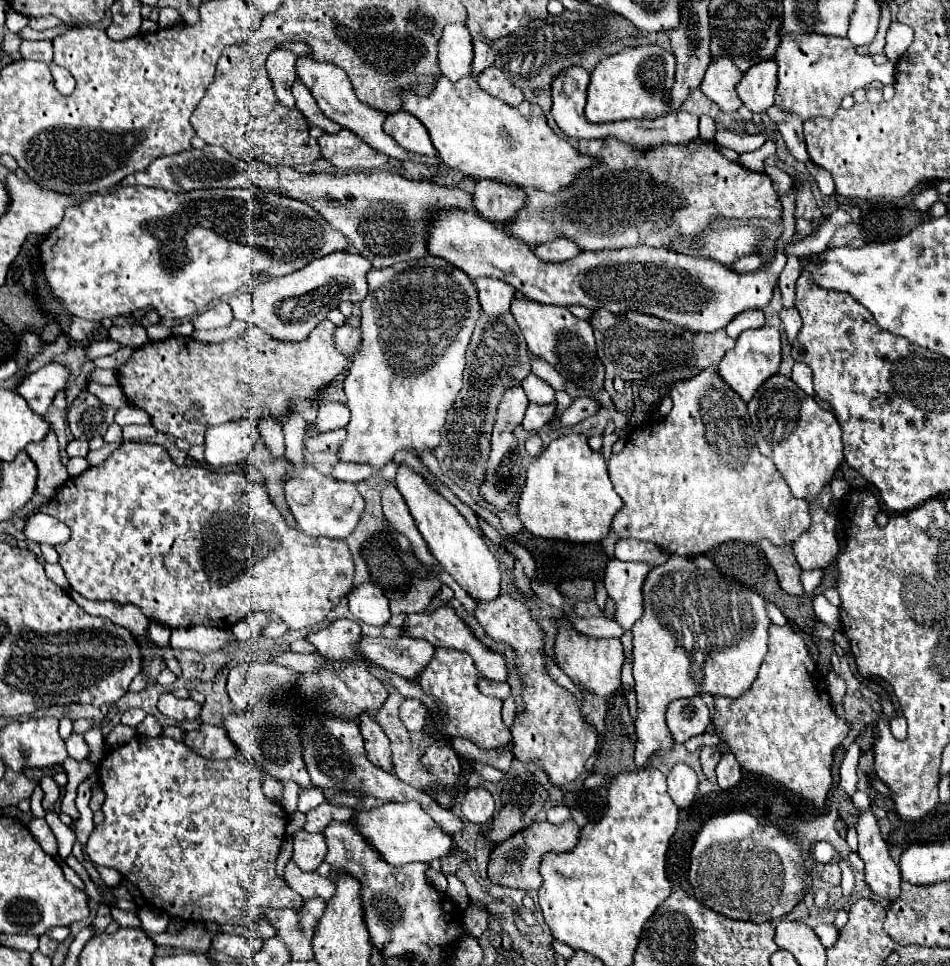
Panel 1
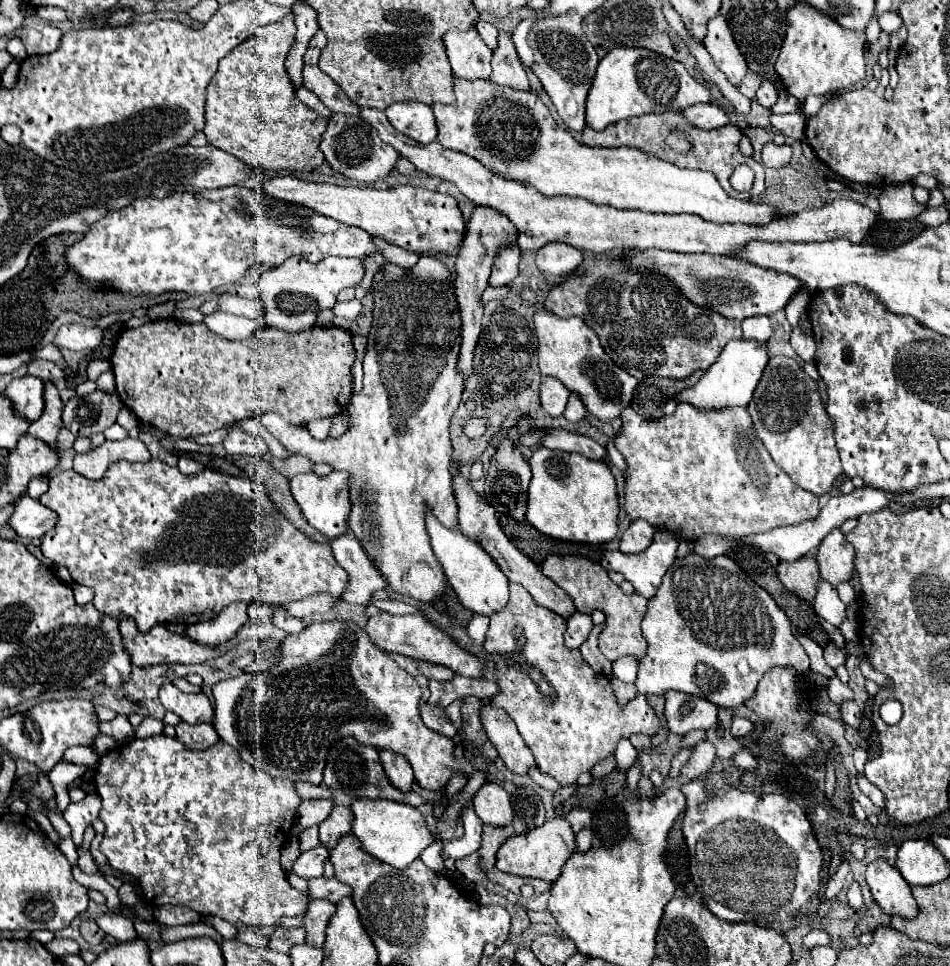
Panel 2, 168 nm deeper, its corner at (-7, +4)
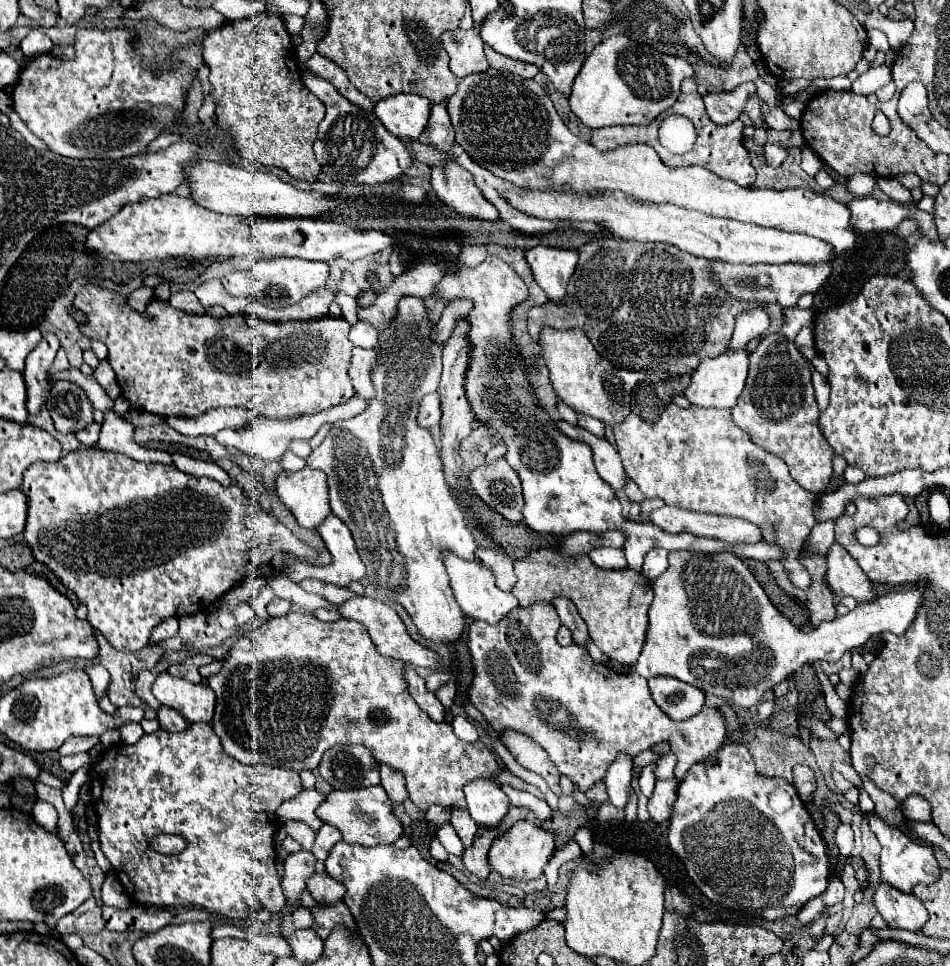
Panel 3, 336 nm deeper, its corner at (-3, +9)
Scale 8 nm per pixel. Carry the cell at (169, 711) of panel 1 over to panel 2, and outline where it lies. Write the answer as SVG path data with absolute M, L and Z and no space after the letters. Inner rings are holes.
M167 683L159 689L159 699L167 711L173 711L187 723L211 723L213 707L205 693L183 693Z

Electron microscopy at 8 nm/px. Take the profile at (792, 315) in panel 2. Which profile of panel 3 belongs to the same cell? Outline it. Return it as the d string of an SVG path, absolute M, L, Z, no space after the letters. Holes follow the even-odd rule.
M785 308L783 320L785 324L781 332L777 336L765 336L753 350L747 386L731 414L735 424L745 430L757 446L779 456L789 466L789 474L799 486L813 494L821 494L833 474L833 450L817 426L819 406L815 400L809 366L793 344L799 330L813 324L813 312Z

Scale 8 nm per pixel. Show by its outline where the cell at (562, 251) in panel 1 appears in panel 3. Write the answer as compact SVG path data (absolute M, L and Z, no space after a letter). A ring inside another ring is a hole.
M535 246L525 254L535 282L545 290L547 298L561 300L565 296L567 282L577 266L577 252L565 248Z

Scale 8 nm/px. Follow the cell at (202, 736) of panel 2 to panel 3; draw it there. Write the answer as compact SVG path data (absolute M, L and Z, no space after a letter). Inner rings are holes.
M161 706L159 708L157 720L159 720L161 728L167 730L167 732L185 732L187 726L189 726L189 722L177 710L171 710L167 706Z

